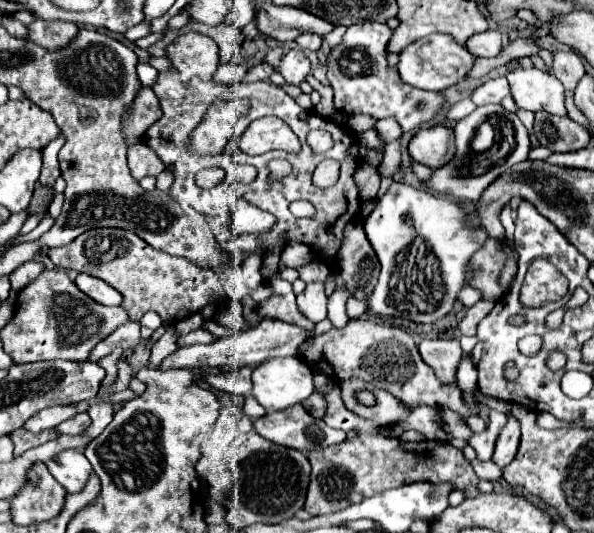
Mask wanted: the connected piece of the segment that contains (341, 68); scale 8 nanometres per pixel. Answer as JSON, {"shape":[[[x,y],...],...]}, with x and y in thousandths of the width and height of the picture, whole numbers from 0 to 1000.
{"shape":[[[616,41],[596,45],[582,56],[576,79],[559,90],[552,101],[552,150],[562,165],[562,203],[582,214],[623,214],[630,221],[663,218],[677,244],[697,244],[710,229],[731,221],[744,203],[741,173],[717,173],[680,158],[667,128],[653,128],[650,116],[650,83],[660,68],[660,56],[650,45]]]}

